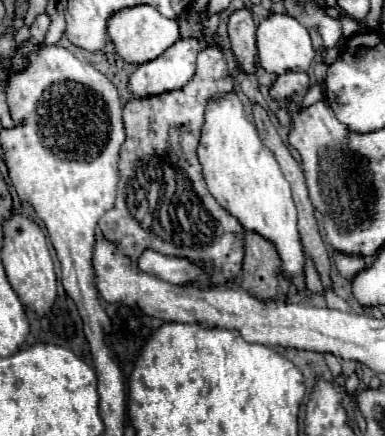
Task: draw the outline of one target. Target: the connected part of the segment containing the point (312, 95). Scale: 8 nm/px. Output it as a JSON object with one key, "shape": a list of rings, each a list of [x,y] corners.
{"shape":[[[318,82],[318,84],[310,86],[310,88],[308,88],[308,92],[306,92],[306,96],[304,96],[304,100],[302,100],[304,108],[312,106],[314,102],[318,102],[318,100],[324,96],[324,94],[322,94],[322,90],[324,90],[324,84],[322,84],[322,82]]]}

